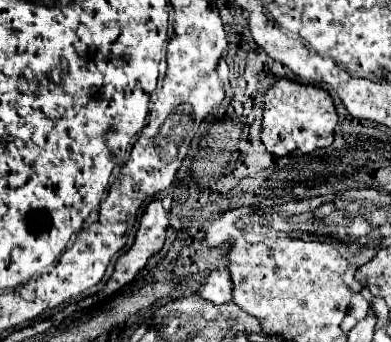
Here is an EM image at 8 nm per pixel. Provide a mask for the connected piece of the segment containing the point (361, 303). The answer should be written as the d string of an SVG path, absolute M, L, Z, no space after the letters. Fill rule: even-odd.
M358 292L351 297L348 313L359 320L367 316L369 308L368 301Z

